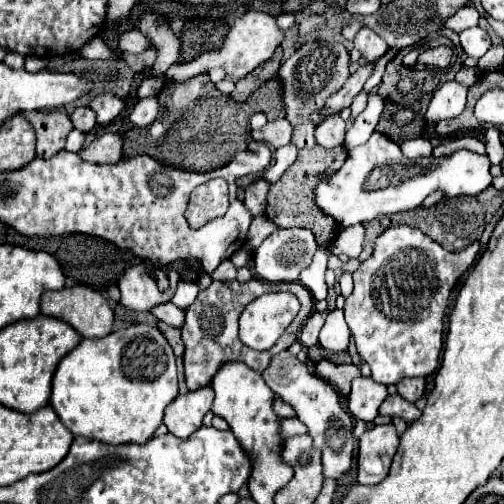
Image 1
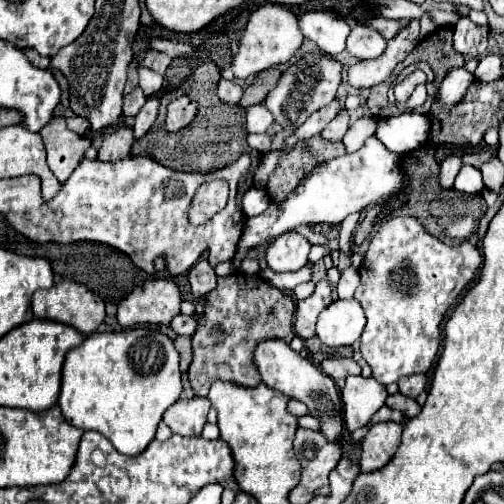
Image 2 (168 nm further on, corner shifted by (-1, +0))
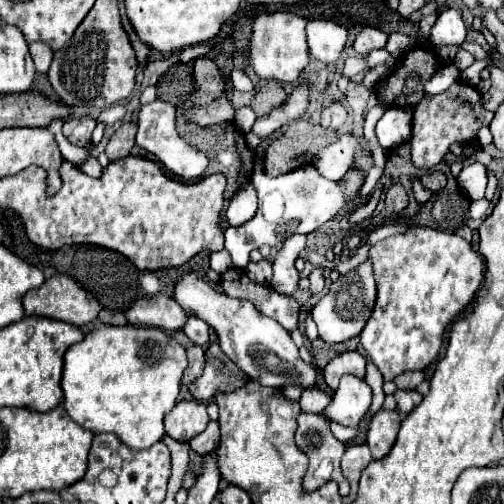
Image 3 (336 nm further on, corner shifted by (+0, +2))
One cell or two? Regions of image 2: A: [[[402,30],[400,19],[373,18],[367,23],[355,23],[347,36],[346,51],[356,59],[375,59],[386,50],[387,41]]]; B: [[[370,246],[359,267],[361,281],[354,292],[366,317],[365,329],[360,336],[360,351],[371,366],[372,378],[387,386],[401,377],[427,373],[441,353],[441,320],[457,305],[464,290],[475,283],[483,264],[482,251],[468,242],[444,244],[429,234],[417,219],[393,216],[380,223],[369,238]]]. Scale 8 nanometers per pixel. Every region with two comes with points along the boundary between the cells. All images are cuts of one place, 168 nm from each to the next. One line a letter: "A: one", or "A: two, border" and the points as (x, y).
A: two, border (365, 24), (373, 26), (386, 41)
B: one

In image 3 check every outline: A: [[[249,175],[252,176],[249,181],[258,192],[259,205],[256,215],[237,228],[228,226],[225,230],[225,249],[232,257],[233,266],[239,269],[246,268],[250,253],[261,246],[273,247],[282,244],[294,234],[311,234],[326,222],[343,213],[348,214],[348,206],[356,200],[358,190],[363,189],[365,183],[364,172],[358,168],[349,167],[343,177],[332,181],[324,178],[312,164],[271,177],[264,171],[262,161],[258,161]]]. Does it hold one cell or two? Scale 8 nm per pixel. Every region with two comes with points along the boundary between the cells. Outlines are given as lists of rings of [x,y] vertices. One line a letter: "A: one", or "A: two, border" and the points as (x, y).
A: one

